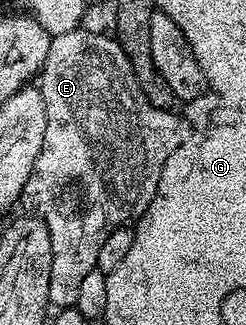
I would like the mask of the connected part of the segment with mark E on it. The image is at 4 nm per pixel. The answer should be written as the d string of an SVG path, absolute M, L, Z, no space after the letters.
M78 28L71 32L54 34L51 37L51 48L47 52L47 60L43 64L39 75L39 85L43 104L45 105L45 115L47 116L47 128L43 132L43 148L35 160L35 168L27 180L19 199L20 205L25 205L30 215L39 216L47 224L47 232L51 232L51 284L49 285L49 300L57 308L76 307L76 296L82 285L83 279L92 270L97 269L97 259L99 248L103 245L103 240L111 231L117 230L120 226L129 226L136 223L138 218L143 216L146 206L151 204L151 200L157 195L156 185L145 174L133 174L129 178L128 170L153 170L156 171L163 164L167 164L167 156L175 152L177 145L183 138L173 138L173 136L183 136L183 126L179 119L173 115L172 109L164 110L149 102L149 97L145 94L142 83L137 81L133 65L129 63L129 57L123 52L123 48L117 42L116 37L105 34L96 34L93 30Z

